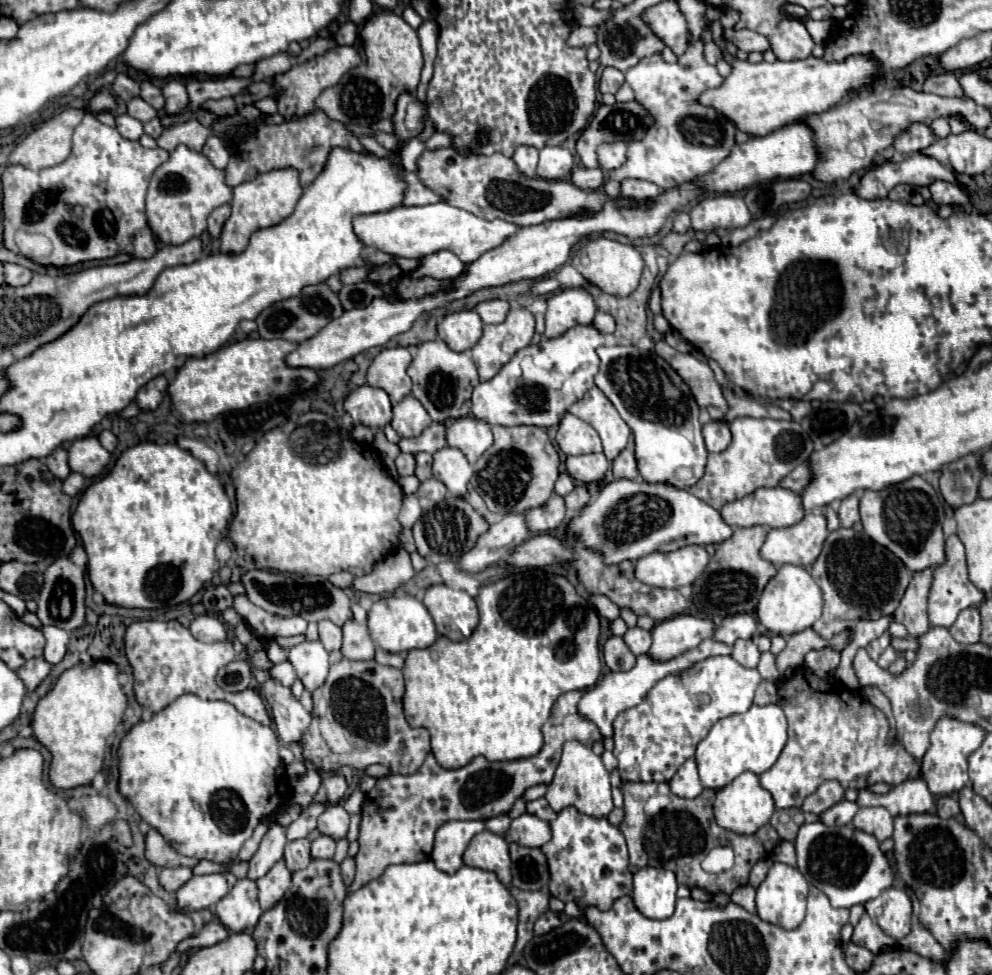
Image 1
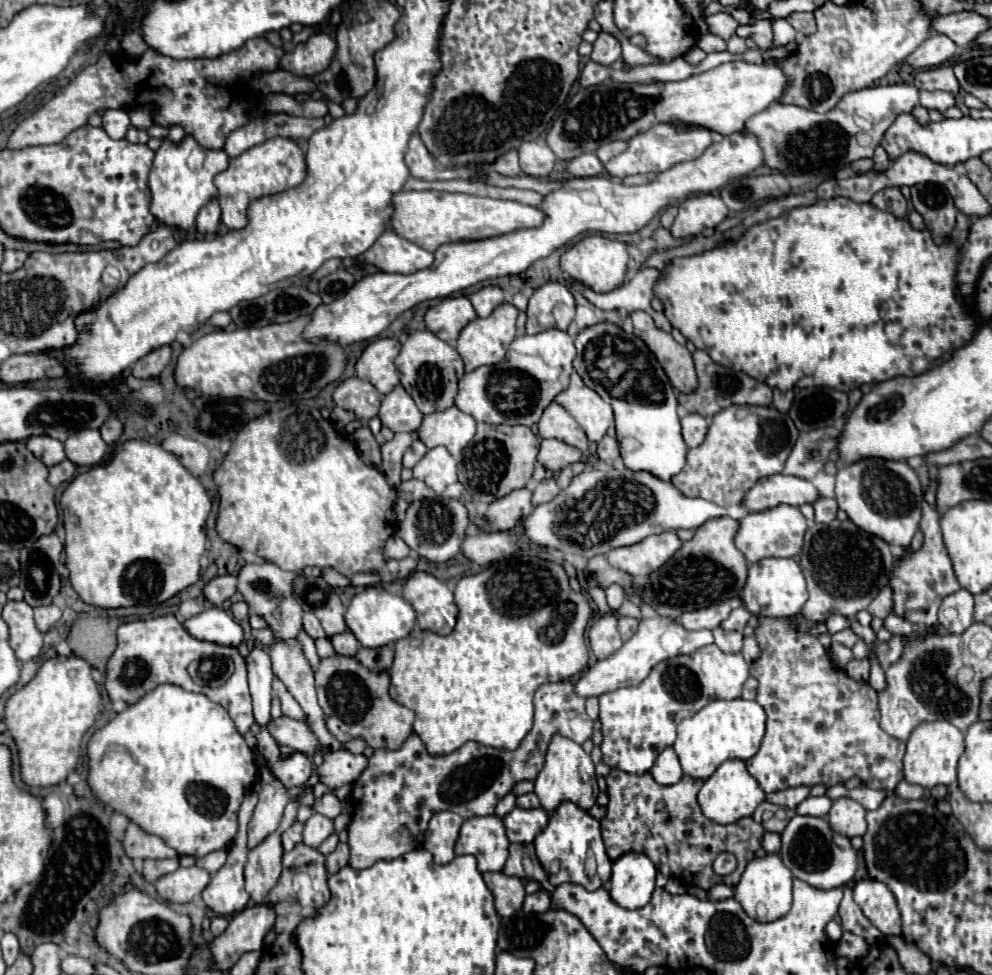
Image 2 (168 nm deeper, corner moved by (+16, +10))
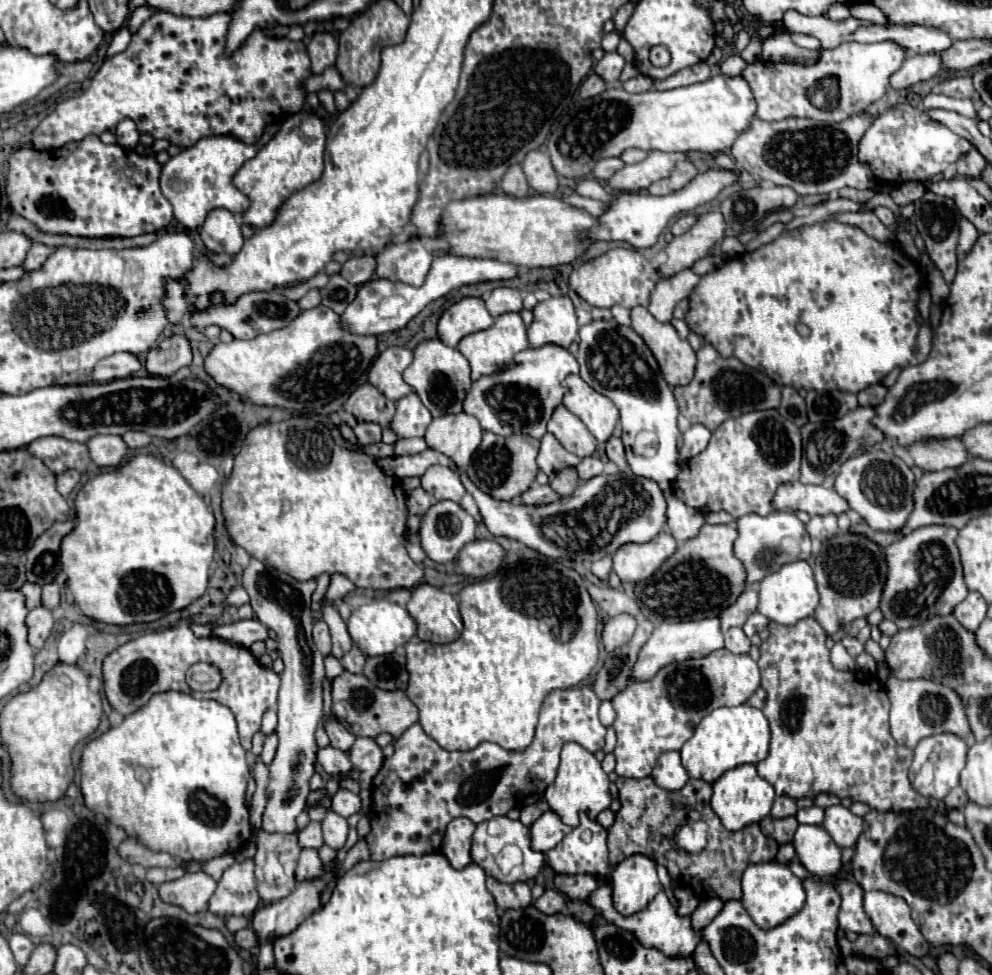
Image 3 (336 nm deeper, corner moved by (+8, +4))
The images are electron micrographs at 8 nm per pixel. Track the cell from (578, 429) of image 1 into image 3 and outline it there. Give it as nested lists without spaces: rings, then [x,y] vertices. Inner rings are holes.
[[[558,406],[548,422],[548,432],[558,438],[558,442],[572,454],[586,458],[596,450],[596,438],[582,424],[578,416],[574,416],[564,406]]]

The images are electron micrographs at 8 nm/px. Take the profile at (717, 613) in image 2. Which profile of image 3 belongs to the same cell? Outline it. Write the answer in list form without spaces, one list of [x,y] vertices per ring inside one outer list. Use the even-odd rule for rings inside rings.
[[[744,590],[742,596],[720,614],[722,632],[726,632],[732,626],[742,626],[746,622],[746,618],[756,610],[756,604],[758,604],[758,592]]]

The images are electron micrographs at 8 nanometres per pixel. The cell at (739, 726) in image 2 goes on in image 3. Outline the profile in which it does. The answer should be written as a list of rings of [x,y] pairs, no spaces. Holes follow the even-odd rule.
[[[748,704],[734,708],[716,708],[708,714],[696,728],[694,736],[682,746],[682,764],[690,778],[700,778],[706,782],[718,780],[726,770],[732,770],[740,764],[758,764],[768,756],[770,728],[762,710]]]

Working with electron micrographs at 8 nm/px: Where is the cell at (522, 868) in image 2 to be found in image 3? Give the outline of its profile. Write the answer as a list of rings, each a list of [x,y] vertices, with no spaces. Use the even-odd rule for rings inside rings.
[[[556,874],[554,876],[554,888],[566,894],[570,900],[584,900],[598,886],[600,882],[592,876],[582,876],[582,874]]]

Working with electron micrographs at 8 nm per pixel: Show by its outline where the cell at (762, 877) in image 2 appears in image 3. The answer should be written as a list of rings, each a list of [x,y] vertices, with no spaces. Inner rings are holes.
[[[780,862],[750,864],[742,876],[742,892],[744,892],[744,896],[742,896],[744,908],[748,910],[752,920],[764,930],[774,928],[774,926],[782,924],[784,920],[788,920],[790,916],[794,916],[796,912],[800,912],[800,908],[804,906],[804,900],[806,900],[800,878],[796,878],[790,872],[790,868]]]

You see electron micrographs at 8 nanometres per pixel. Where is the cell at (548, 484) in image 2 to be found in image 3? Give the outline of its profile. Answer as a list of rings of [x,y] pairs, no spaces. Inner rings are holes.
[[[576,468],[560,470],[560,472],[550,480],[550,486],[552,486],[552,490],[554,490],[558,496],[570,496],[570,494],[576,490],[576,486],[578,486]]]

